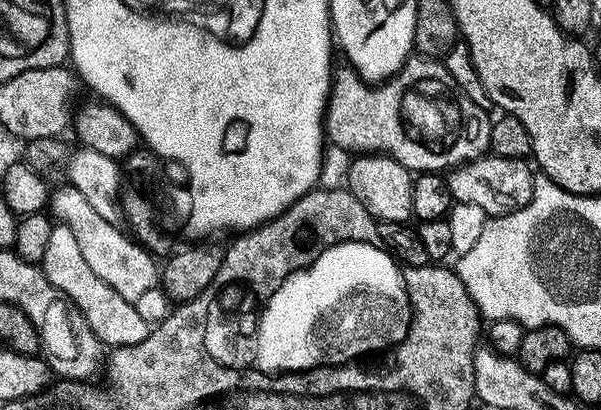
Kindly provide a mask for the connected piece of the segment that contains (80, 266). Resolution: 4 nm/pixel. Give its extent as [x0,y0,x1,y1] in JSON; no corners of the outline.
[42,223,152,349]

